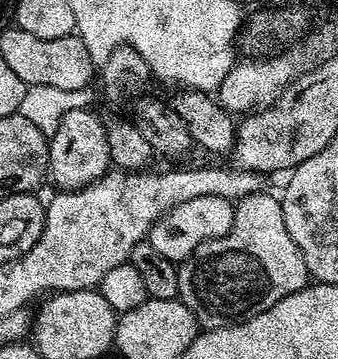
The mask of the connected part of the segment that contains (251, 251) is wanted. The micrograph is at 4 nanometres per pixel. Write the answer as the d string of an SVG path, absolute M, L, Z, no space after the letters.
M267 193L246 195L237 200L234 208L232 229L224 237L209 239L193 251L187 259L177 264L178 298L198 318L203 328L231 327L233 323L243 323L264 309L272 309L276 301L296 293L308 286L310 271L304 265L304 257L288 234L288 225L284 225L282 205L277 198Z

